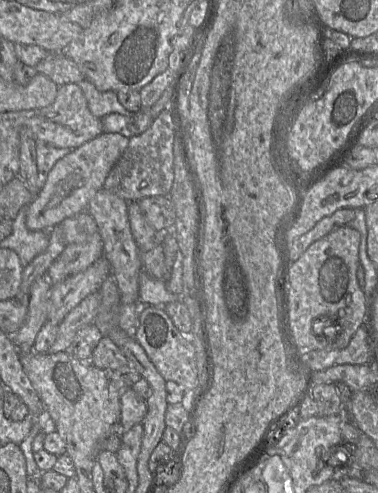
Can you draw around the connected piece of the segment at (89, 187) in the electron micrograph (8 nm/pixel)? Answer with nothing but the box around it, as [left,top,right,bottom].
[26,132,129,231]

